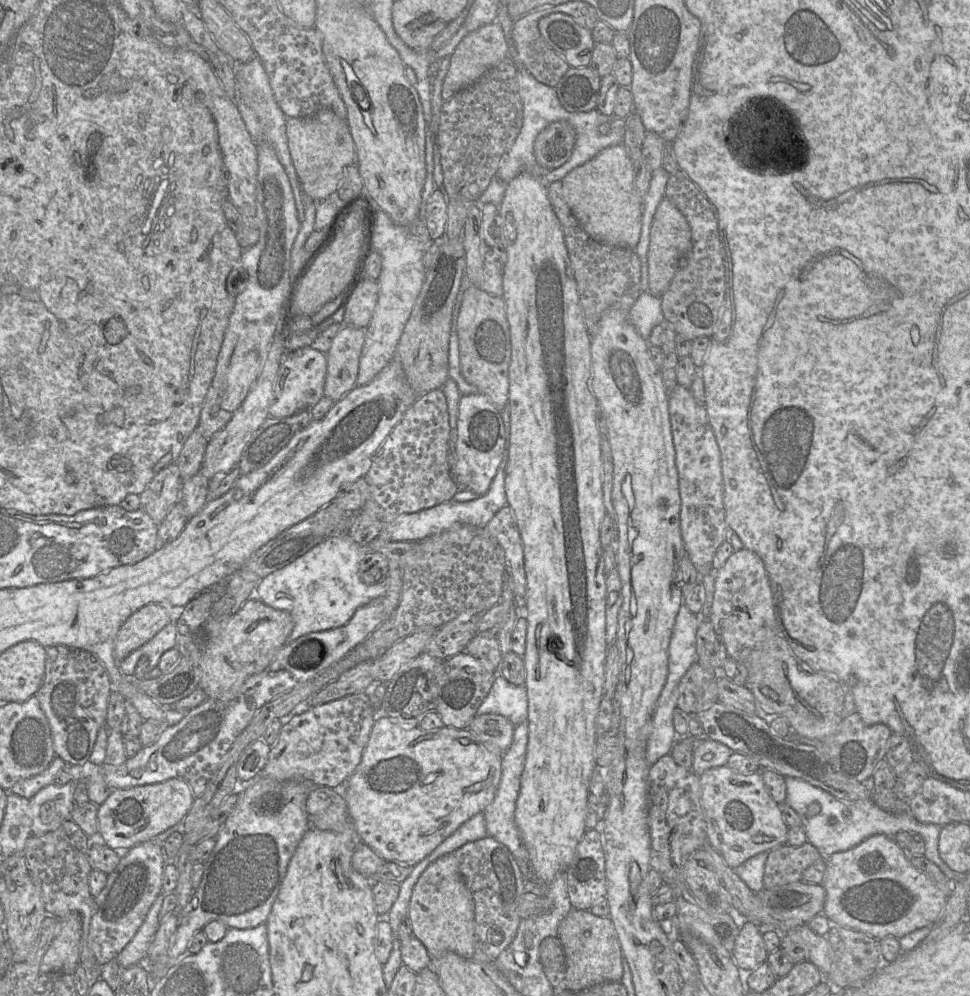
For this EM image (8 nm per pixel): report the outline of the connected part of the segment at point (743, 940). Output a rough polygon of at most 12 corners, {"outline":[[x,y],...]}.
{"outline":[[747,922],[732,957],[753,971],[767,961],[763,930]]}

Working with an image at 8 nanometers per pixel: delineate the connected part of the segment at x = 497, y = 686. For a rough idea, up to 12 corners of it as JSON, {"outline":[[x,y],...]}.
{"outline":[[497,674],[477,715],[502,715],[514,726],[526,721],[525,686]]}

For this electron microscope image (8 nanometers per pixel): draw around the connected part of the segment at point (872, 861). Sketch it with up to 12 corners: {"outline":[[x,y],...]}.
{"outline":[[894,838],[825,860],[823,914],[878,940],[932,925],[949,895]]}

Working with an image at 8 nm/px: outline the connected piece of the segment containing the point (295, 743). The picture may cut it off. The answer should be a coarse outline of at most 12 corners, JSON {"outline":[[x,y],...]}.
{"outline":[[370,692],[285,720],[261,774],[340,789],[376,717]]}

